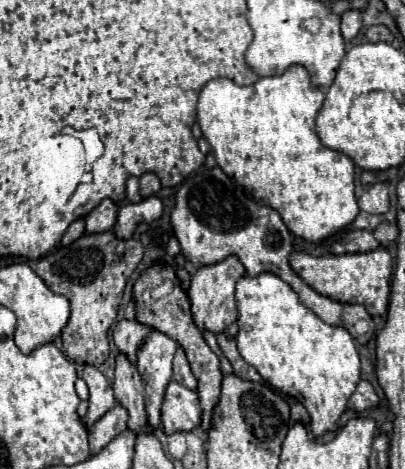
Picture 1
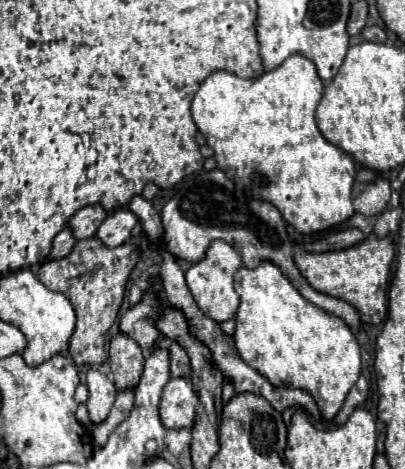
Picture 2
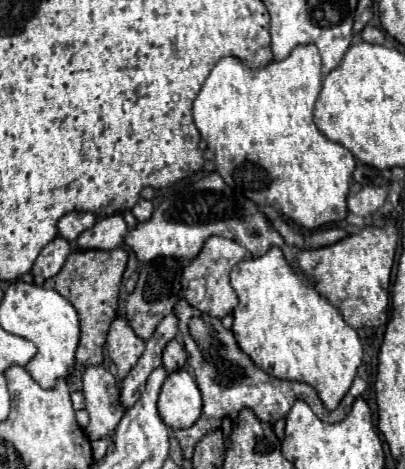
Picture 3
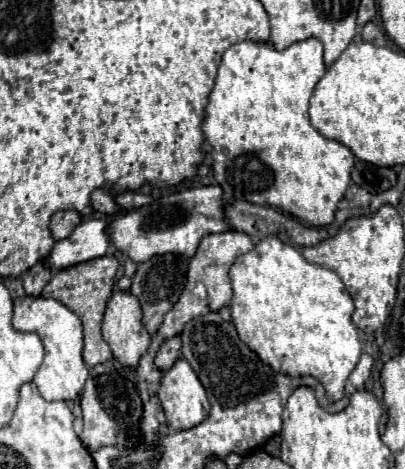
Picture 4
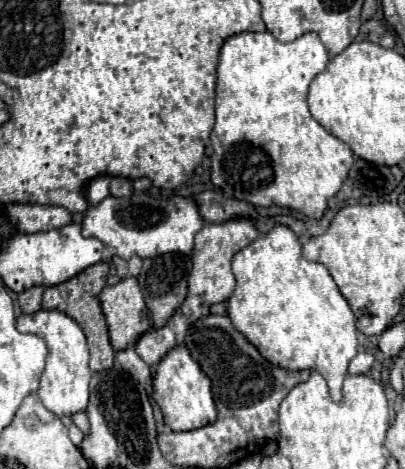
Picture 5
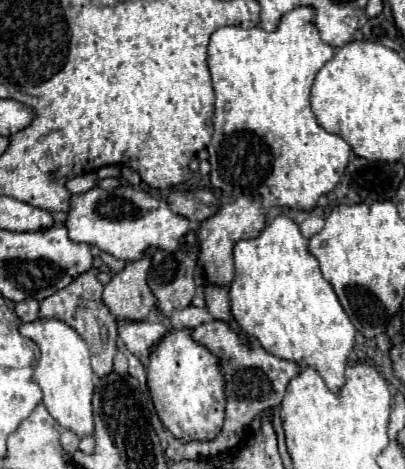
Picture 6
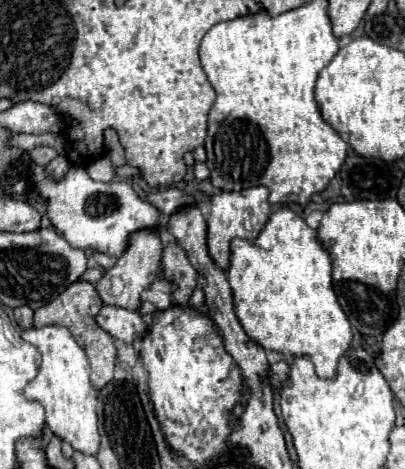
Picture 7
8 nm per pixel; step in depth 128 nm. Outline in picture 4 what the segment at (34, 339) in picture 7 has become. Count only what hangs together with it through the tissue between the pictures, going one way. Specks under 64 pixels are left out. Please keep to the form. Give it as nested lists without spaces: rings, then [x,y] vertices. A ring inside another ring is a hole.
[[[22,296],[14,300],[14,316],[12,326],[18,332],[34,332],[44,344],[44,360],[38,372],[34,374],[34,384],[38,386],[40,394],[46,400],[64,400],[74,402],[88,378],[88,366],[82,358],[82,322],[80,318],[66,308],[62,302],[54,298],[42,298],[42,296]]]

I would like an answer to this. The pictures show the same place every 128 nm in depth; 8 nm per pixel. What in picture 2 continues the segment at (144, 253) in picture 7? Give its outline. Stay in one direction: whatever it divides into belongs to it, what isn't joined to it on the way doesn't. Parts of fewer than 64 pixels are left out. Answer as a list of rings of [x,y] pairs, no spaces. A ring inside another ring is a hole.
[[[118,334],[110,342],[110,366],[118,390],[136,388],[142,376],[144,354],[134,340],[130,340],[124,334]]]

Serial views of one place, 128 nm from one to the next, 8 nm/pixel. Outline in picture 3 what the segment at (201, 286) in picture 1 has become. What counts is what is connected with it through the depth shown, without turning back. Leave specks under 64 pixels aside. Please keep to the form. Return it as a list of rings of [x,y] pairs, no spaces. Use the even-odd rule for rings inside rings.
[[[212,236],[206,240],[204,248],[200,250],[200,254],[184,268],[182,272],[181,285],[184,290],[184,298],[188,298],[188,302],[198,308],[200,312],[204,314],[210,314],[214,318],[224,318],[226,314],[230,314],[234,310],[234,306],[238,304],[238,296],[234,292],[234,288],[230,286],[230,270],[242,260],[246,258],[246,248],[236,244],[234,240],[226,240],[222,236]],[[192,280],[200,280],[203,282],[206,288],[206,296],[204,300],[199,302],[196,300],[196,294],[194,301],[192,301],[192,289],[188,288],[189,283]]]

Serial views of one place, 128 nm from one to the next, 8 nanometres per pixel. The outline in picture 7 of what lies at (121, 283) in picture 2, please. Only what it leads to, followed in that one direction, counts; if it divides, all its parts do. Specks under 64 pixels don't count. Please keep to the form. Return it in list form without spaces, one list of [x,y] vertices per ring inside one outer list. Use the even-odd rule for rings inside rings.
[[[78,280],[74,284],[70,284],[60,296],[56,296],[52,302],[48,302],[46,306],[38,308],[34,314],[34,326],[48,326],[48,324],[56,324],[56,326],[66,326],[72,336],[76,338],[76,342],[86,350],[90,366],[92,366],[92,386],[96,388],[104,388],[104,384],[108,384],[112,380],[112,372],[114,372],[114,364],[116,364],[116,344],[114,338],[102,330],[96,324],[96,316],[102,308],[102,300],[98,290],[94,288],[94,284]]]

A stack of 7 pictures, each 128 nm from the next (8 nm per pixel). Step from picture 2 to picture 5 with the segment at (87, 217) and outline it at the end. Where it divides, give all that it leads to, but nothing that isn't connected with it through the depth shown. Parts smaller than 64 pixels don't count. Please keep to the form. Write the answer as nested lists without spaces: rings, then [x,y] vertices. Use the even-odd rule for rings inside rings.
[[[10,204],[6,206],[6,216],[20,232],[26,232],[26,234],[58,230],[72,222],[70,212],[62,206]]]

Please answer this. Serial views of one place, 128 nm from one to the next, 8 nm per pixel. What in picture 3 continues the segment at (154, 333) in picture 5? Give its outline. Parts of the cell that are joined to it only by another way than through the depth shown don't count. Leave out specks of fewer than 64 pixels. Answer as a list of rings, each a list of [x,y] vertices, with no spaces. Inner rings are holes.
[[[172,340],[166,348],[164,348],[164,354],[162,354],[162,364],[168,372],[176,372],[180,368],[186,366],[186,360],[188,360],[188,354],[184,350],[184,344],[182,340]]]

